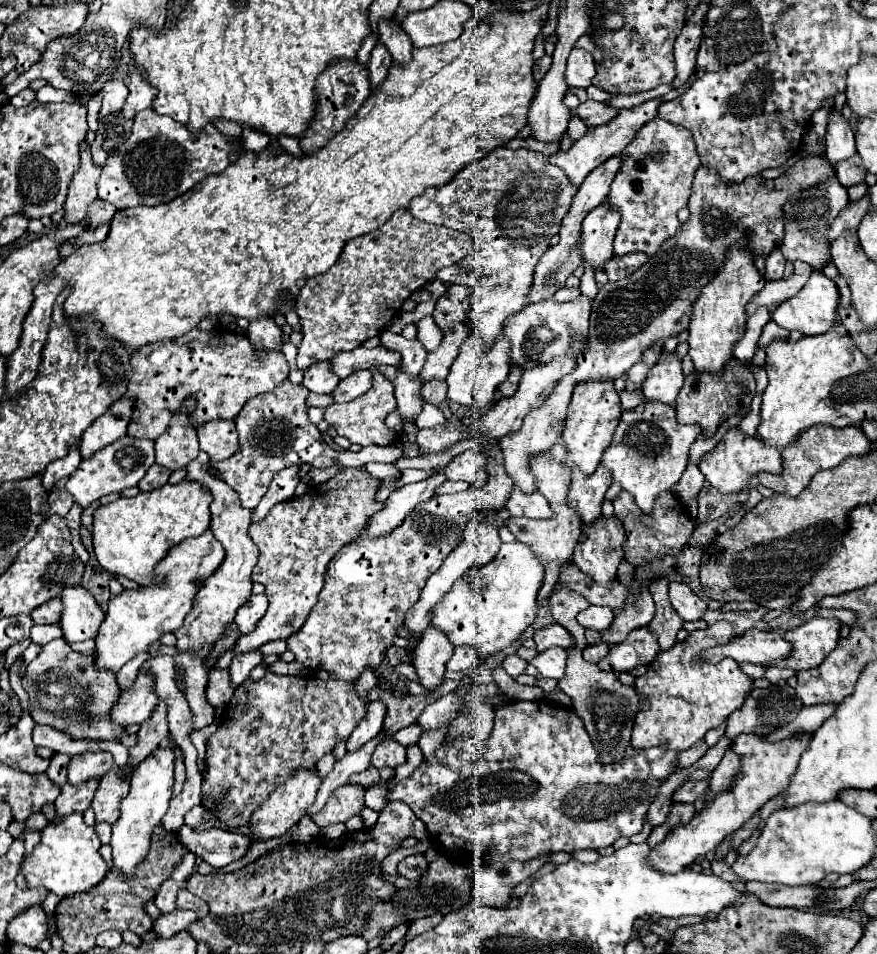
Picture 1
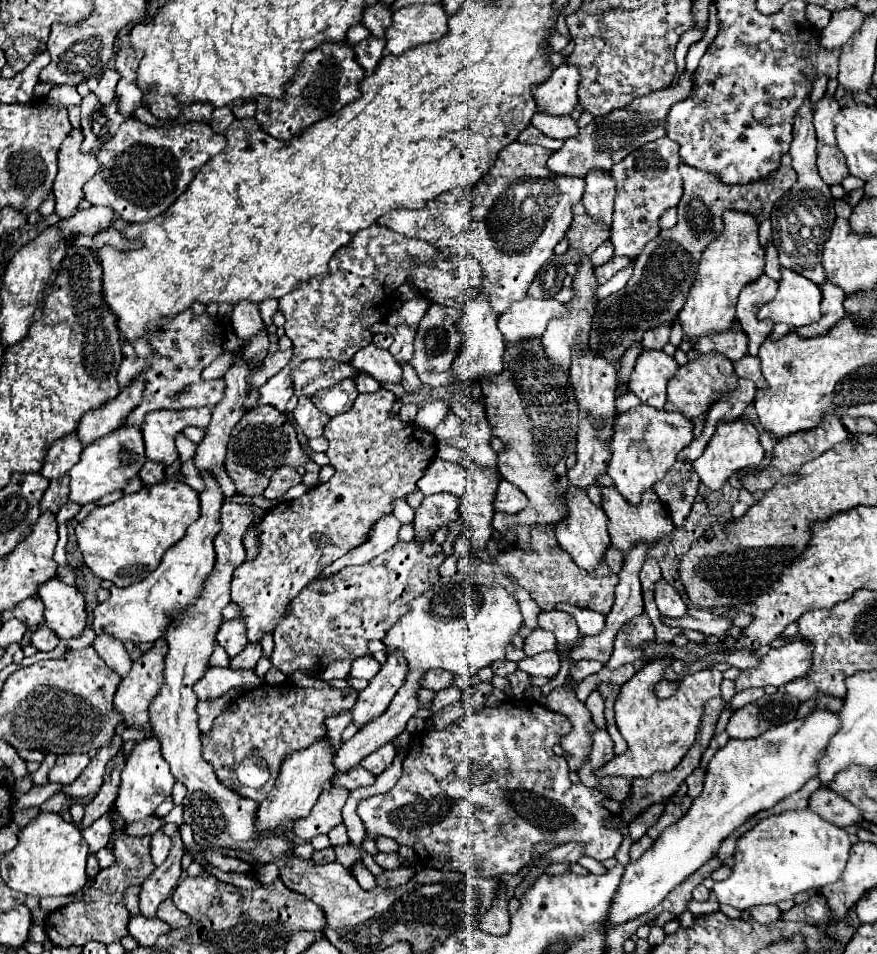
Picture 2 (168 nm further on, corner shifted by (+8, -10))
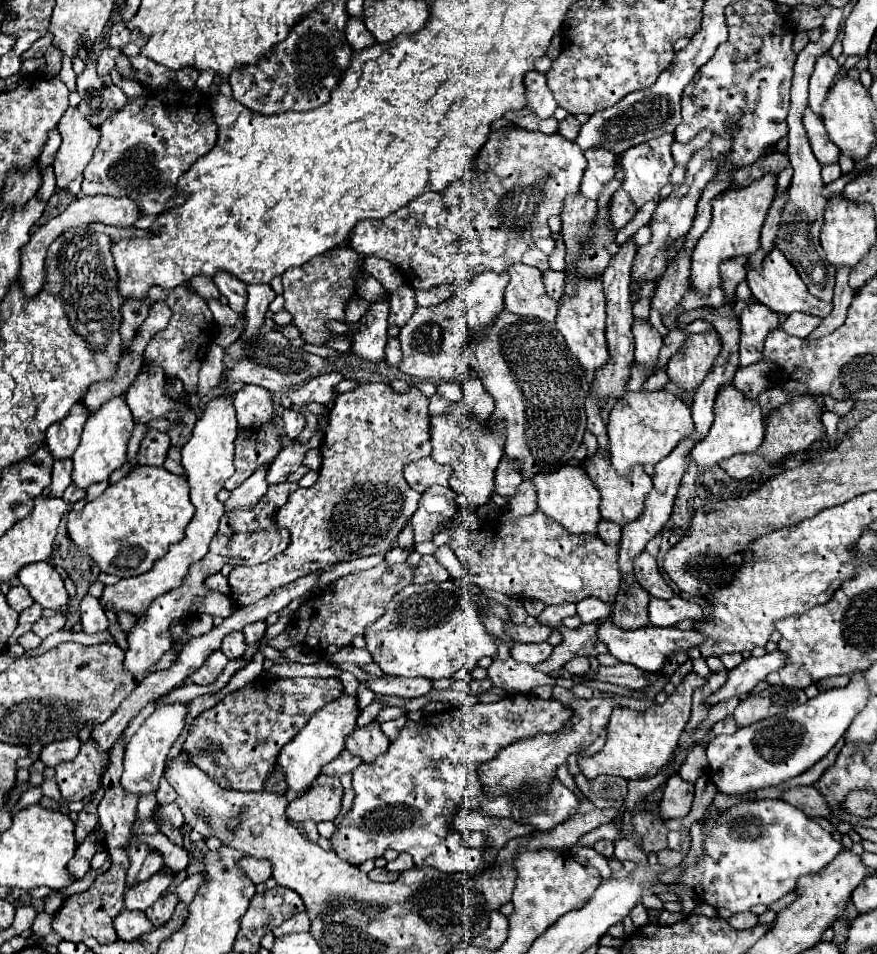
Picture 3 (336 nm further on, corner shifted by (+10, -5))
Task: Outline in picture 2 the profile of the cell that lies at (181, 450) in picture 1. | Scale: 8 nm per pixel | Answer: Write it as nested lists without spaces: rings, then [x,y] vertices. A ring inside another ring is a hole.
[[[209,408],[195,410],[153,410],[141,426],[145,452],[149,460],[171,464],[179,458],[175,450],[175,434],[187,426],[206,428],[211,420]]]

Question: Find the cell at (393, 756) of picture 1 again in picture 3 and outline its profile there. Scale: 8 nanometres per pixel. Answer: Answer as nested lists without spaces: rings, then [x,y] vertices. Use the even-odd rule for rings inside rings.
[[[369,723],[367,727],[357,729],[347,739],[347,751],[355,757],[361,757],[363,763],[373,763],[387,749],[389,749],[389,739],[381,731],[379,723]]]

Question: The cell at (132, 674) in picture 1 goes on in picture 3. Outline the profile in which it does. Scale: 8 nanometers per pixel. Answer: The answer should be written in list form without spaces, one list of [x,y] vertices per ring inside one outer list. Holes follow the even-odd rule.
[[[85,595],[81,601],[81,625],[85,633],[103,633],[109,627],[105,611],[99,607],[99,599]]]

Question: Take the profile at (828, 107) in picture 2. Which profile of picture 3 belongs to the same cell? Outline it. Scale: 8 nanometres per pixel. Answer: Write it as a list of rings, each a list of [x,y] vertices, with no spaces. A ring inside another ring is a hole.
[[[827,53],[827,55],[821,55],[815,63],[815,71],[811,75],[811,81],[809,81],[809,107],[815,115],[821,117],[821,109],[823,109],[823,103],[827,99],[827,93],[835,81],[839,73],[839,65],[837,61]]]

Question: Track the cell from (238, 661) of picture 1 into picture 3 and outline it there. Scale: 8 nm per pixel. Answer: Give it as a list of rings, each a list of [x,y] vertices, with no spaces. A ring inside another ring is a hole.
[[[263,621],[263,623],[251,623],[251,625],[247,625],[247,627],[243,629],[243,633],[245,633],[245,643],[247,643],[247,645],[253,645],[253,643],[261,641],[263,635],[265,635],[265,629],[267,629],[265,621]]]

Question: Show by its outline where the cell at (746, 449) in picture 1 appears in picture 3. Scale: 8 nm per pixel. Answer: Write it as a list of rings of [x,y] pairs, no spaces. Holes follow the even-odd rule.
[[[731,385],[723,387],[723,391],[719,391],[715,407],[715,421],[707,433],[707,437],[703,441],[699,441],[693,451],[691,451],[691,459],[699,465],[699,467],[713,467],[719,465],[723,459],[729,459],[737,453],[753,453],[757,451],[757,447],[763,441],[765,435],[765,417],[761,413],[761,407],[757,401],[747,399],[745,395],[741,395],[739,391],[735,391]]]

